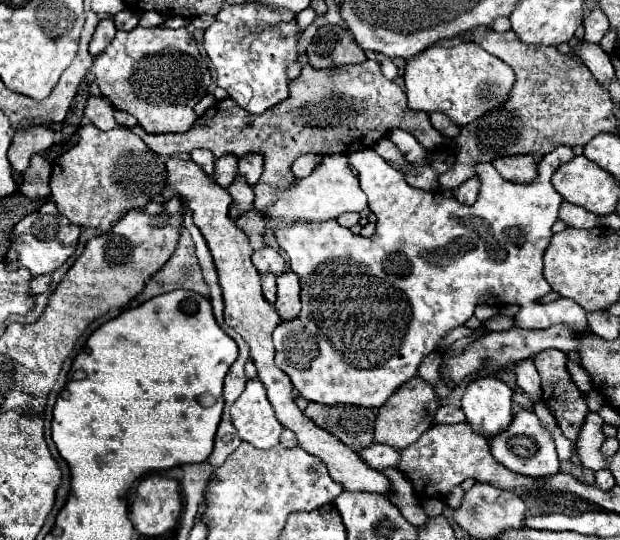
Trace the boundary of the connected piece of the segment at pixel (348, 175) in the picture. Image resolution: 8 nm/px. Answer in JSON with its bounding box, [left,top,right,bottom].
[266,154,368,228]

